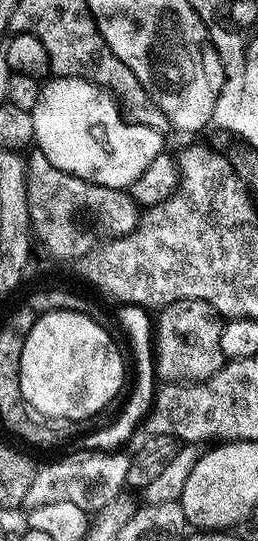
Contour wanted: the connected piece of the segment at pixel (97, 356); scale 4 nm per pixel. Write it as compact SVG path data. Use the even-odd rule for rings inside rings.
M57 308L55 312L41 312L36 317L34 326L22 346L22 362L20 363L20 385L25 402L34 410L40 412L41 416L47 417L52 422L68 422L64 420L84 420L87 416L96 416L116 395L120 392L120 387L124 384L124 356L120 353L118 345L112 341L110 333L104 329L105 325L101 321L88 316L85 312L73 312L66 308Z

